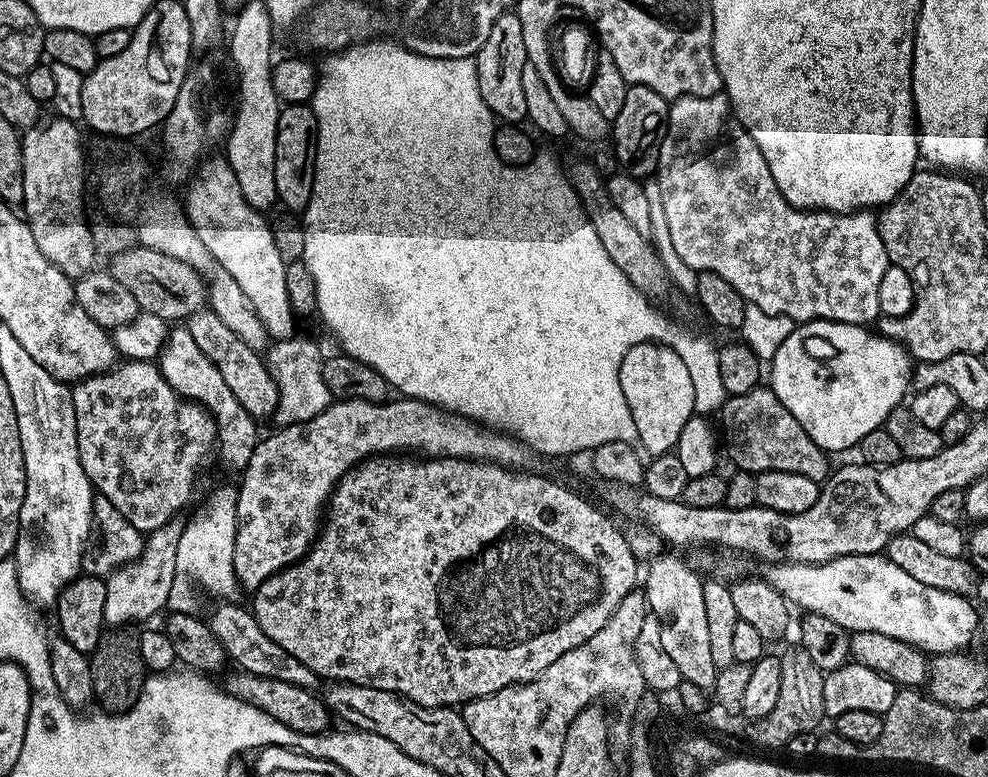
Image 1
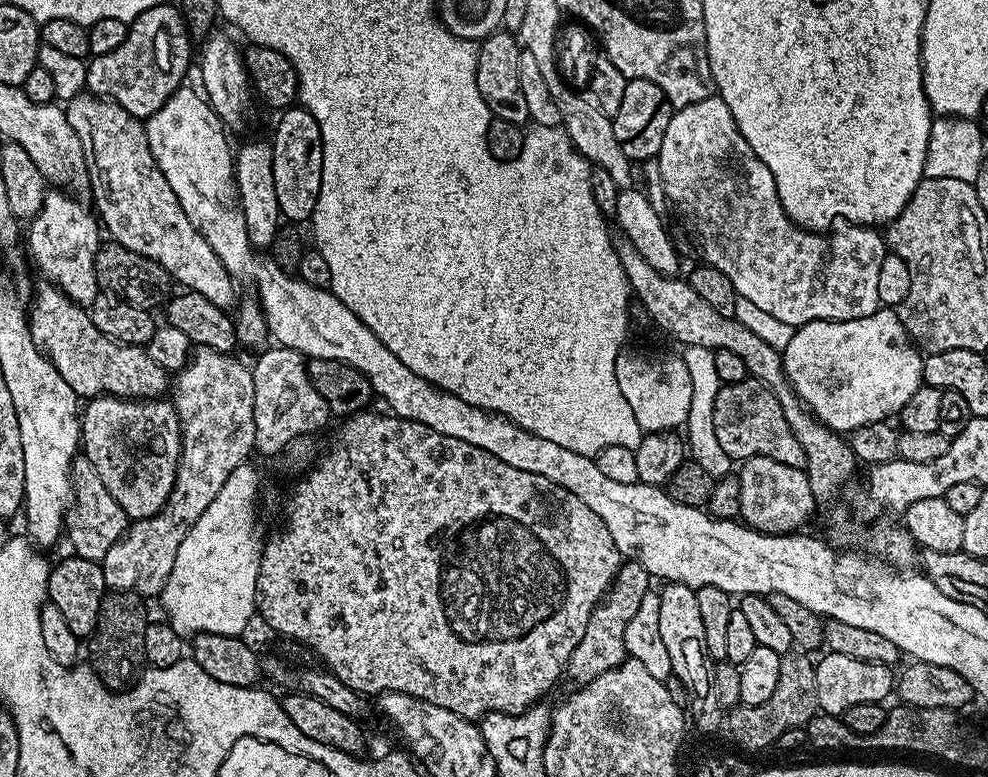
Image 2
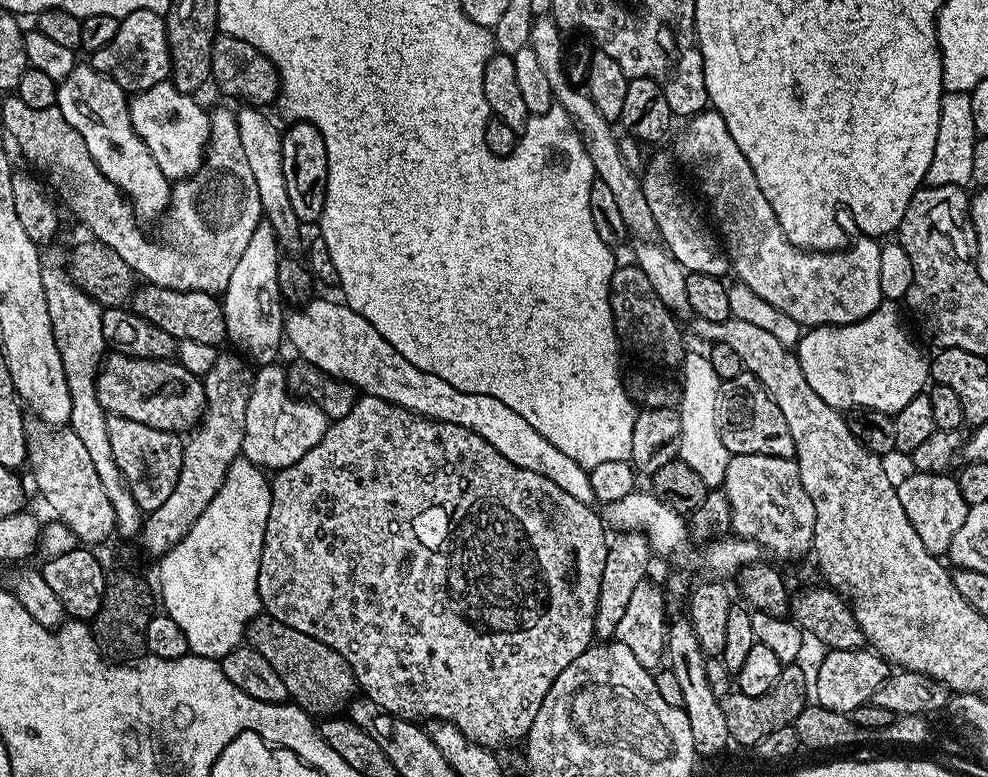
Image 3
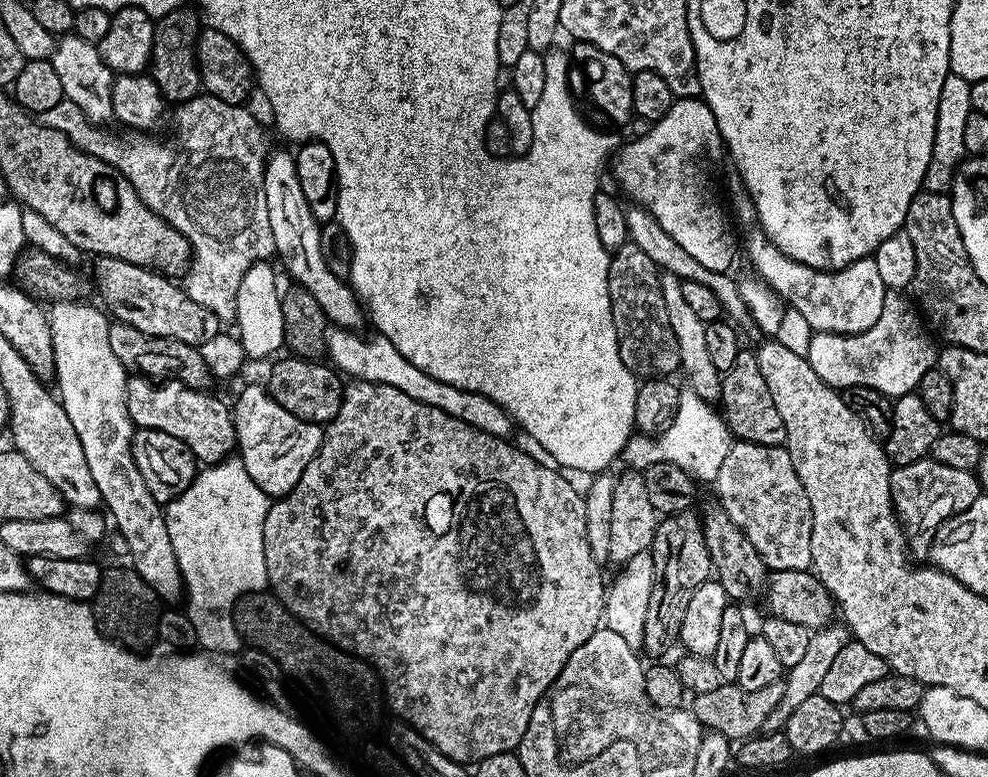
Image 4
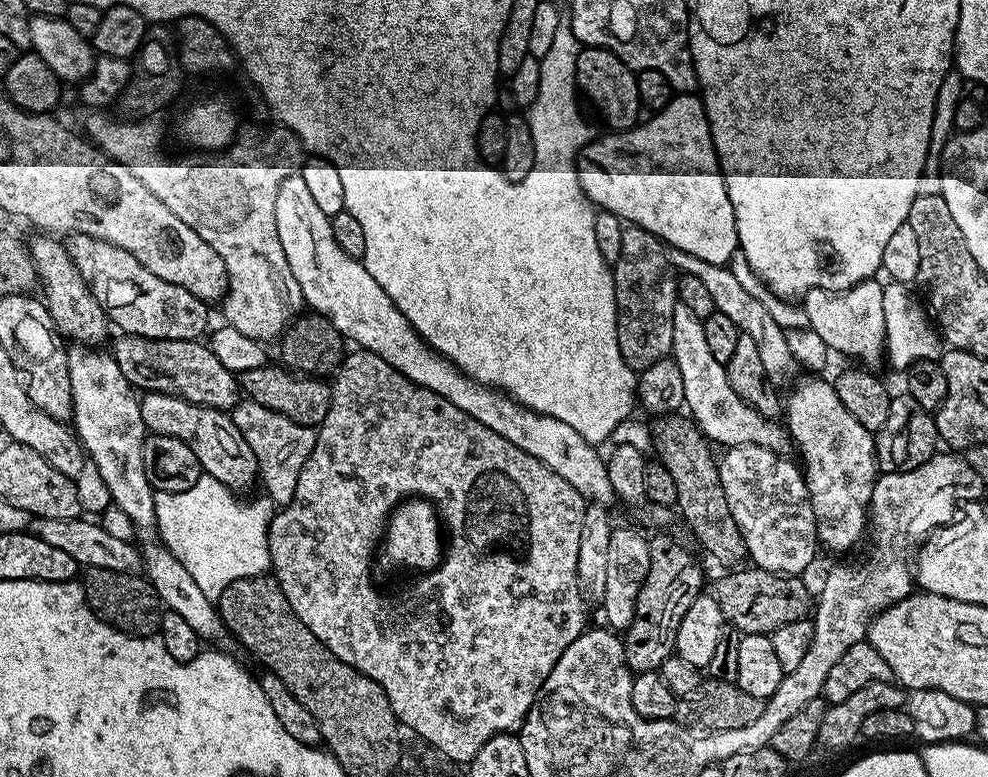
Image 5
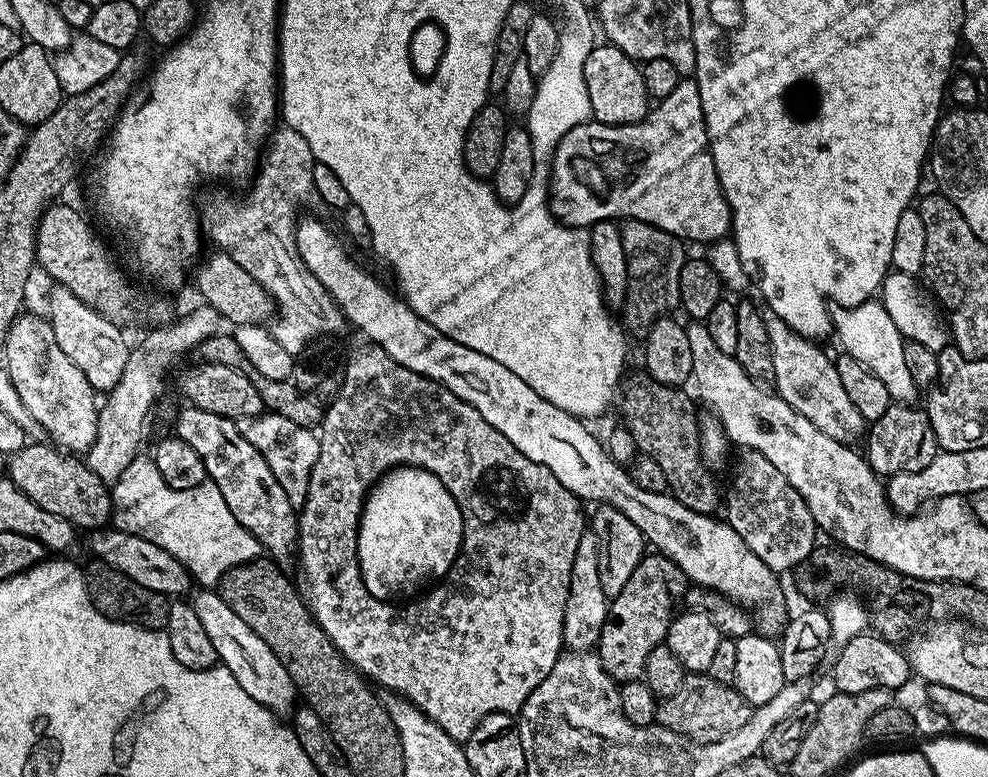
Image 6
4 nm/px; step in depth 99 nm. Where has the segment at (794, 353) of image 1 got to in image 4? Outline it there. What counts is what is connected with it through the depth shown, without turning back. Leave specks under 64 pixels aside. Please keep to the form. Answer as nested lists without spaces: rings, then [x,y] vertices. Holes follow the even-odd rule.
[[[888,290],[884,293],[882,314],[870,330],[854,334],[850,339],[833,332],[815,333],[806,347],[806,355],[810,366],[814,366],[814,374],[834,389],[869,388],[895,398],[916,392],[922,376],[937,367],[938,344],[928,337],[927,331],[913,301],[903,291]],[[848,348],[856,355],[856,364],[848,364]]]

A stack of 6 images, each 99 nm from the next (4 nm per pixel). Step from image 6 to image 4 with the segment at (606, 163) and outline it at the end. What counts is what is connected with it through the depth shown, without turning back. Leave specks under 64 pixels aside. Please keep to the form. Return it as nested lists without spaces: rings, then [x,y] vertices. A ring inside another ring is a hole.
[[[676,98],[664,117],[649,128],[652,128],[649,132],[644,132],[637,140],[630,141],[617,154],[616,161],[612,164],[612,172],[616,175],[621,190],[632,199],[633,205],[654,214],[658,226],[662,226],[662,230],[666,230],[666,234],[670,234],[670,238],[674,238],[674,242],[678,242],[678,246],[682,246],[682,250],[690,254],[690,258],[702,262],[706,270],[728,272],[736,260],[738,236],[736,240],[731,226],[728,225],[728,216],[716,197],[716,188],[712,185],[712,163],[725,151],[718,122],[714,122],[714,110],[710,110],[703,98]]]

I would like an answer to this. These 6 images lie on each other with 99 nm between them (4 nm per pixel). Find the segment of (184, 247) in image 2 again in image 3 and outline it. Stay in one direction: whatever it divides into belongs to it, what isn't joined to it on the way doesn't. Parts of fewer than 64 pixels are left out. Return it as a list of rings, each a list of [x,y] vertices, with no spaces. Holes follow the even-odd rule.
[[[77,62],[56,89],[56,107],[62,118],[82,134],[82,142],[86,142],[86,150],[100,173],[127,197],[135,211],[137,208],[144,216],[156,216],[159,212],[161,215],[172,197],[172,184],[162,170],[158,170],[158,162],[154,162],[154,154],[146,150],[146,142],[138,138],[130,122],[129,103],[124,88],[88,62]]]

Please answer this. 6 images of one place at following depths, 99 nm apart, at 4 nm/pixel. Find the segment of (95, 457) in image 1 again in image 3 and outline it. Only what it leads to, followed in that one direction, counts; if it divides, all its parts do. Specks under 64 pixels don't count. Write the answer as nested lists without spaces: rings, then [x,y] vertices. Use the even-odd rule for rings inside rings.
[[[113,415],[108,418],[108,433],[114,462],[118,462],[118,470],[130,494],[134,494],[134,502],[138,502],[141,513],[158,510],[158,506],[170,498],[170,490],[174,490],[178,482],[178,470],[182,470],[184,446],[181,437],[174,432],[154,430],[154,426],[142,426],[142,422],[130,422],[130,418]]]

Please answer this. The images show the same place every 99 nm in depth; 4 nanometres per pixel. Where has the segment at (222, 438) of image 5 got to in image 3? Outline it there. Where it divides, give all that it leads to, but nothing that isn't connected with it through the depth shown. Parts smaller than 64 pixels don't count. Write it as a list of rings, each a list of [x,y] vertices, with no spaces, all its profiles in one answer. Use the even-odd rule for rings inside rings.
[[[121,352],[105,355],[96,373],[96,393],[105,412],[177,434],[187,433],[199,424],[206,402],[203,379],[175,359],[130,358]]]

